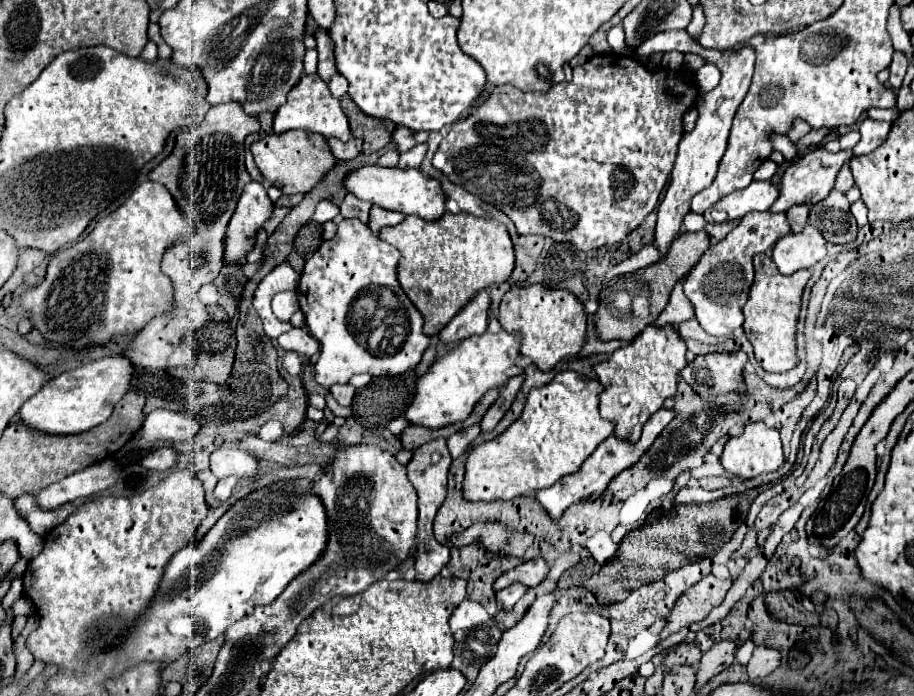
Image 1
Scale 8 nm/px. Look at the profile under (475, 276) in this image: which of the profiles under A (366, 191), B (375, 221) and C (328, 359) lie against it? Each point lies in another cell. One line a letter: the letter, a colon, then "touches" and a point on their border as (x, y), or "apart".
A: touches (424, 220)
B: touches (391, 225)
C: touches (403, 287)

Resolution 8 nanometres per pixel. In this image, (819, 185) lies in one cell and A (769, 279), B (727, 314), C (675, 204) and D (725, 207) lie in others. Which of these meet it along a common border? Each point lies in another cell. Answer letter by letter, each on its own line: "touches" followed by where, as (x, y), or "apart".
A: apart
B: touches (776, 211)
C: apart
D: touches (777, 197)

